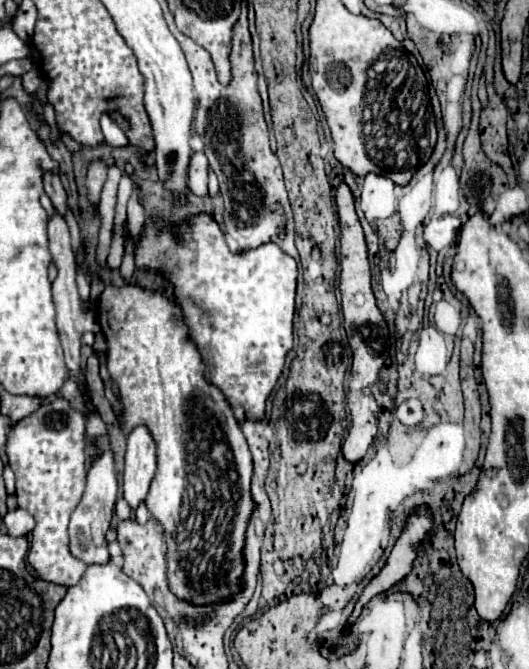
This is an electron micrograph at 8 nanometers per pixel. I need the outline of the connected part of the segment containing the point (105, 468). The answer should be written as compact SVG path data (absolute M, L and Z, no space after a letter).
M82 384L82 394L84 394L84 402L86 402L86 416L88 416L86 436L98 448L98 456L96 456L96 460L92 462L92 466L88 470L88 482L86 482L84 496L82 496L78 508L74 510L72 518L70 518L70 528L68 528L70 550L72 550L72 554L76 554L76 558L84 560L86 564L104 564L104 562L110 560L106 532L108 532L110 520L114 516L114 502L116 502L116 494L118 494L118 480L116 480L116 470L114 470L114 458L112 458L108 430L106 430L106 424L100 418L98 410L92 404L90 388L86 384Z

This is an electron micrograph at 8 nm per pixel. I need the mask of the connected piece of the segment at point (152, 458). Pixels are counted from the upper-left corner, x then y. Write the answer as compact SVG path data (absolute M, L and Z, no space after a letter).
M146 424L136 426L128 434L126 464L124 464L124 498L130 508L136 510L138 504L146 498L152 474L156 470L156 442Z

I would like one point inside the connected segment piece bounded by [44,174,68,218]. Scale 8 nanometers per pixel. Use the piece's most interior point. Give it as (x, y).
(52, 185)

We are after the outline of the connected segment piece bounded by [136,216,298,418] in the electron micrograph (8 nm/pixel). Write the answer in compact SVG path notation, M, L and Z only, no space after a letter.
M198 216L190 228L180 226L180 238L172 238L172 230L162 224L150 224L144 230L140 246L136 250L136 264L146 268L162 270L172 280L172 292L180 300L180 296L190 296L200 304L204 300L206 322L196 324L192 328L192 340L196 342L204 364L208 382L216 384L224 396L230 400L230 406L240 404L246 414L256 418L264 416L266 400L282 374L284 358L292 348L292 318L294 318L294 292L296 292L296 276L298 268L294 258L286 256L276 244L264 244L256 250L244 254L232 254L226 246L224 232L218 224L208 216Z

